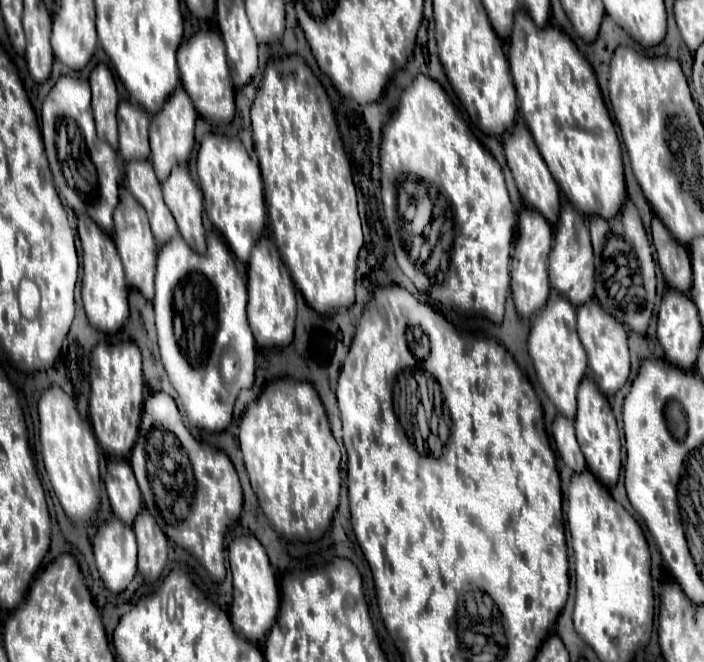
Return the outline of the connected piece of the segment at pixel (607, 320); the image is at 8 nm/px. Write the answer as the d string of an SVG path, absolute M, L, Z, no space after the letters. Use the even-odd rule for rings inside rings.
M592 298L592 302L586 302L584 306L578 306L576 326L578 326L580 340L588 352L588 366L592 370L592 376L598 388L608 398L612 398L622 388L622 384L628 380L628 374L630 374L630 352L628 352L628 342L626 342L628 330L624 324L616 322L616 318L606 314L606 310L600 306L596 298Z

